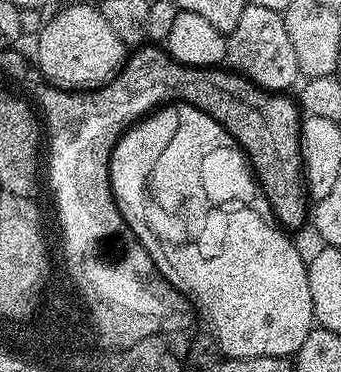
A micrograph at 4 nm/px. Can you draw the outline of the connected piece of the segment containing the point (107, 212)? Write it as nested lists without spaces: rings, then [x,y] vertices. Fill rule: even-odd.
[[[153,44],[134,49],[126,57],[124,66],[116,76],[97,90],[63,90],[44,80],[36,81],[30,84],[29,90],[41,105],[39,110],[43,115],[47,148],[49,144],[49,186],[53,189],[53,202],[57,205],[55,218],[57,222],[65,218],[65,227],[59,230],[59,234],[69,234],[69,254],[73,254],[73,262],[77,262],[77,266],[81,266],[81,274],[85,274],[85,278],[96,284],[107,297],[113,298],[113,302],[121,302],[121,306],[129,306],[130,310],[141,310],[141,314],[153,314],[161,318],[179,316],[181,311],[180,295],[169,290],[169,281],[158,272],[143,244],[132,234],[125,217],[121,215],[117,201],[113,199],[109,179],[109,157],[113,145],[123,133],[123,128],[132,126],[142,116],[148,115],[162,104],[186,102],[219,120],[219,124],[227,128],[227,132],[241,145],[249,158],[253,173],[261,183],[261,191],[267,196],[273,214],[282,227],[286,231],[294,232],[293,230],[310,221],[311,206],[307,201],[305,176],[301,168],[302,115],[292,97],[281,92],[263,90],[229,68],[185,66]]]

